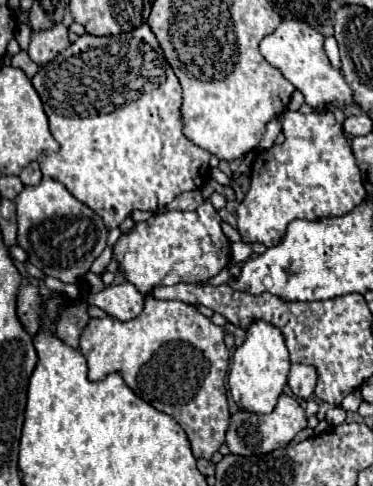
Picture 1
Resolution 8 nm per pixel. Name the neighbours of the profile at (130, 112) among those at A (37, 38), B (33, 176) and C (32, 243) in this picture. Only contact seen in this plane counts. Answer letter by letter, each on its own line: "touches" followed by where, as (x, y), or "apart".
A: touches (55, 56)
B: touches (40, 168)
C: touches (79, 200)

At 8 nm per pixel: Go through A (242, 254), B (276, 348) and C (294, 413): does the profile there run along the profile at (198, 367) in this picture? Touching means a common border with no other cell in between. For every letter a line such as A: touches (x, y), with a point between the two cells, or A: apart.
A: apart
B: touches (228, 368)
C: touches (227, 429)

